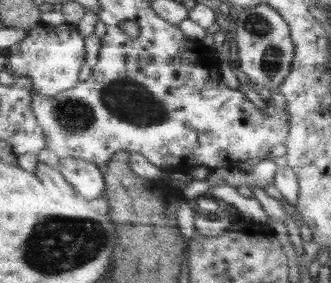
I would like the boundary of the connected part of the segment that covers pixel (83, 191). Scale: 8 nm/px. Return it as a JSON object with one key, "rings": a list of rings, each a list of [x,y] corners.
{"rings":[[[68,156],[59,162],[58,171],[64,176],[67,185],[86,199],[99,198],[105,194],[104,174],[91,162]]]}

